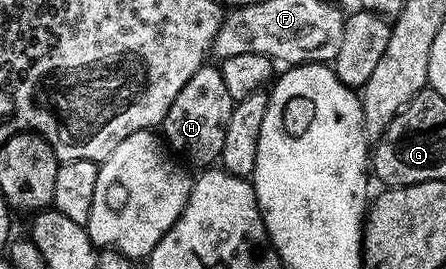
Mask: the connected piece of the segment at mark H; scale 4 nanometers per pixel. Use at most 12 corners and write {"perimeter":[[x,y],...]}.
{"perimeter":[[203,64],[163,118],[168,148],[197,169],[224,147],[235,101]]}

